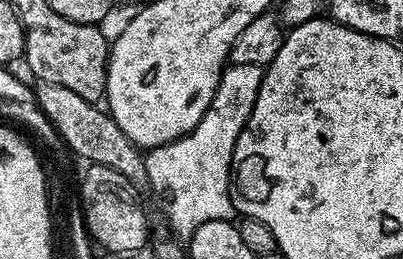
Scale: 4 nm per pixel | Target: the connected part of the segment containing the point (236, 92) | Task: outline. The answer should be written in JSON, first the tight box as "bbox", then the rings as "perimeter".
{"bbox":[144,64,264,238],"perimeter":[[[228,64],[224,73],[220,75],[218,90],[198,126],[190,130],[182,138],[178,138],[169,144],[163,144],[151,149],[144,157],[146,174],[150,188],[156,191],[158,199],[164,203],[163,219],[168,221],[168,227],[172,229],[172,235],[176,238],[187,238],[202,226],[202,222],[214,222],[215,220],[235,221],[238,213],[232,204],[232,155],[234,146],[251,118],[254,110],[254,102],[258,98],[258,90],[262,86],[264,69],[258,66],[238,66]]]}

